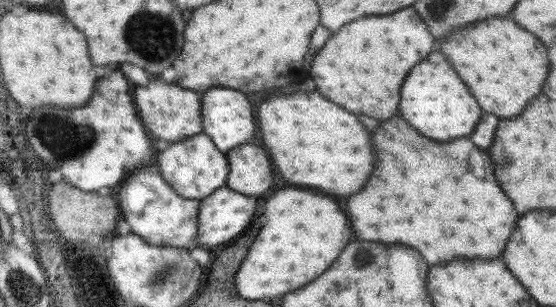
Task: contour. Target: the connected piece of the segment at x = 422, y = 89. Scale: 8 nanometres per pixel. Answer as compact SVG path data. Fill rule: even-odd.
M437 51L427 55L427 59L407 75L407 83L403 83L403 103L399 103L399 107L411 127L423 131L429 139L445 142L469 135L483 115L467 85L451 69L451 63L447 63L447 59Z

